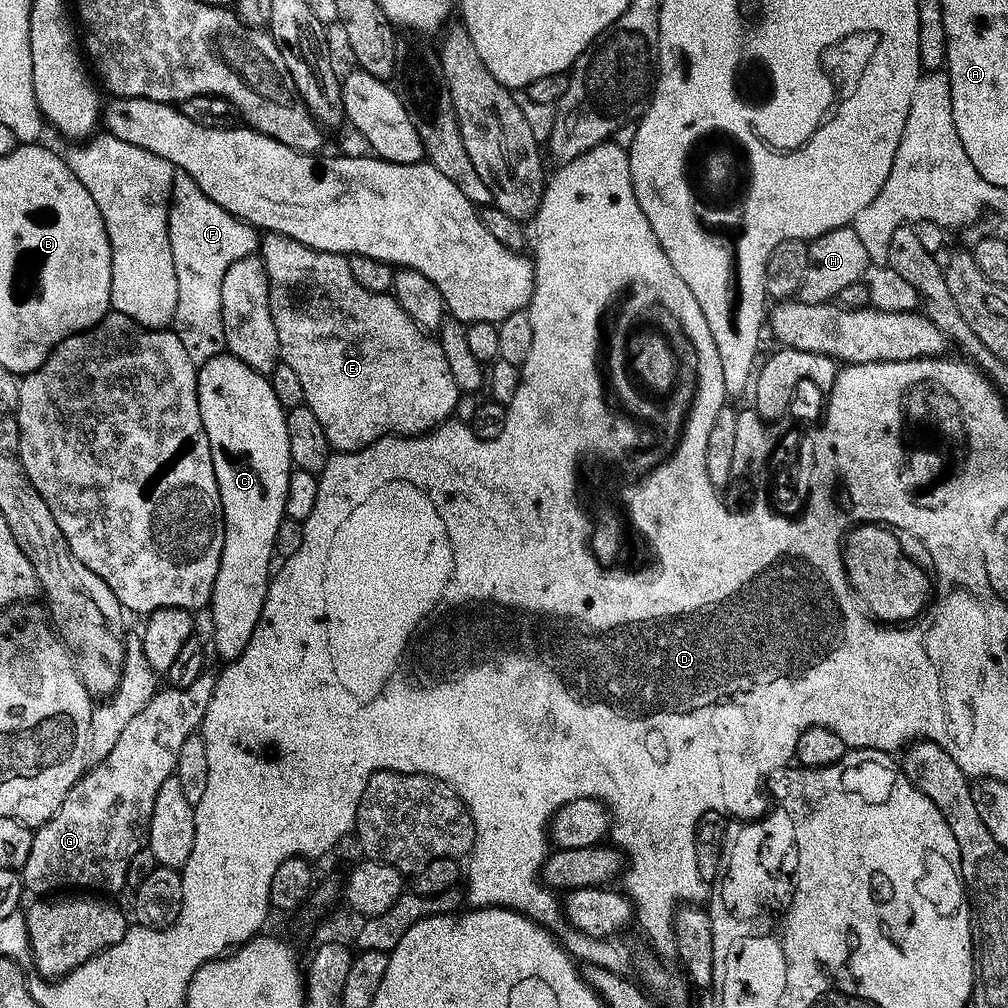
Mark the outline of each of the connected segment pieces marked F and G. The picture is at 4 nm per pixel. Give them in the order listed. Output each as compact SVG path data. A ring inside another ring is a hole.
M177 171L172 178L172 199L168 205L168 237L178 278L178 306L171 327L182 342L190 362L202 365L225 351L222 322L222 278L234 262L253 255L258 232L251 224L237 220L218 202L210 202L187 174Z
M201 674L197 680L190 682L188 688L164 686L156 691L150 702L146 703L146 708L127 723L114 750L92 766L80 783L66 794L60 809L33 831L30 858L26 858L22 869L24 886L29 893L37 892L37 897L44 898L59 893L59 888L78 888L74 890L110 894L108 892L116 892L127 885L126 870L130 866L130 858L134 858L134 854L146 846L150 814L154 810L154 798L158 798L158 789L166 778L175 773L182 742L203 725L206 706L210 706L216 685L216 676L208 675Z

